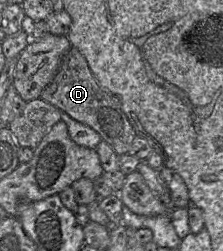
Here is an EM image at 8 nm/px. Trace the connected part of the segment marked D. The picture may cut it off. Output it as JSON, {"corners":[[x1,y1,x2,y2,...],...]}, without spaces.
{"corners":[[71,47,63,56,52,82,40,98,68,114,74,120,95,130,118,155,128,154,136,133,122,110,121,100,99,85,86,58,77,48]]}

